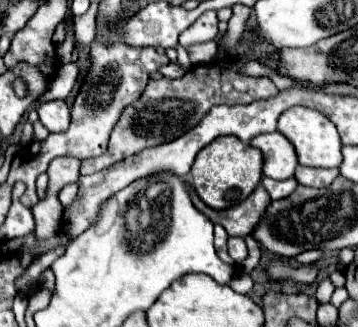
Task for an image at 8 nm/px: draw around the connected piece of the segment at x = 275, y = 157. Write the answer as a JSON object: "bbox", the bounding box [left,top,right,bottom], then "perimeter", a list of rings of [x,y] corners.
{"bbox":[250,132,298,180],"perimeter":[[[280,132],[260,134],[250,140],[250,146],[262,152],[264,176],[274,178],[274,180],[286,180],[294,176],[294,170],[298,166],[298,156],[286,136],[282,136]]]}

